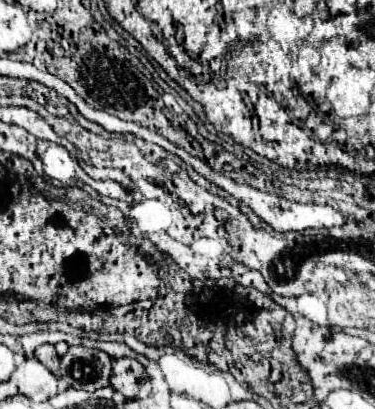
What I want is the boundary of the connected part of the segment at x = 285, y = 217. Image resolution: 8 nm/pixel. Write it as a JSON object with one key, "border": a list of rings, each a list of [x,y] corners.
{"border":[[[174,143],[168,145],[168,149],[172,149],[172,153],[178,155],[184,163],[192,165],[196,173],[200,173],[202,177],[206,177],[206,179],[212,181],[214,185],[218,185],[218,187],[222,187],[224,191],[228,191],[228,193],[230,193],[232,197],[236,197],[240,203],[248,205],[248,207],[250,207],[256,215],[260,215],[274,231],[304,231],[304,229],[308,229],[308,227],[340,227],[340,225],[344,225],[344,223],[348,221],[348,217],[346,217],[342,211],[338,211],[338,209],[334,209],[334,207],[330,207],[330,205],[296,203],[296,201],[288,201],[288,199],[284,199],[284,197],[280,197],[280,195],[254,189],[254,187],[250,187],[250,185],[240,185],[240,183],[232,181],[230,177],[224,177],[224,175],[212,171],[206,163],[202,163],[198,157],[192,157],[192,155],[186,153],[184,149],[176,149]]]}

